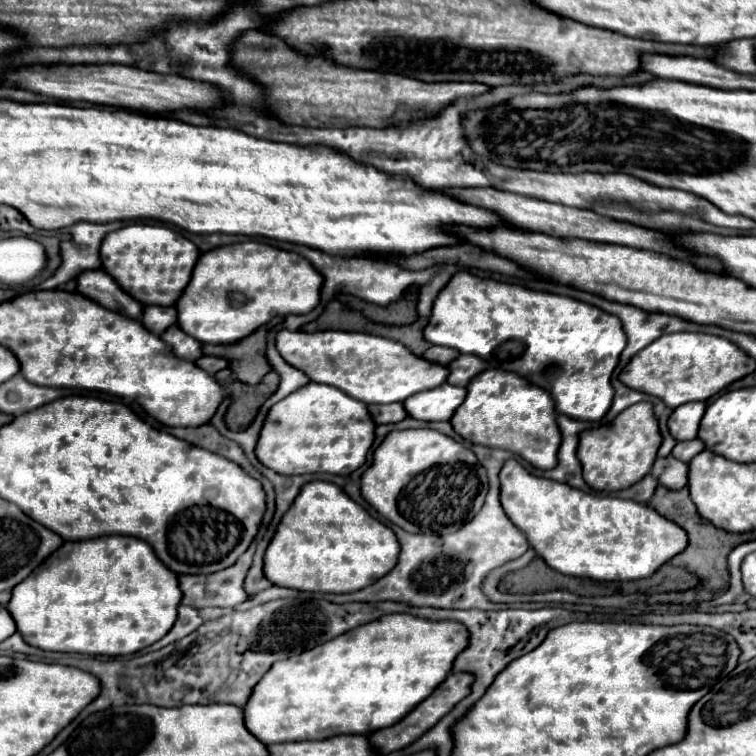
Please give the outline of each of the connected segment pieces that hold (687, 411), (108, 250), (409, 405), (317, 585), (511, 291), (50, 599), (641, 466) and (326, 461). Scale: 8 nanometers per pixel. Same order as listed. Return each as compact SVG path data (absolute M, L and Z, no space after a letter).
M685 403L683 407L677 407L669 417L669 433L677 441L689 441L697 437L697 423L701 423L701 417L705 413L705 403Z
M127 225L119 231L111 231L103 239L99 251L103 269L139 303L143 305L175 305L181 291L191 279L193 265L199 257L199 249L181 233L165 225Z
M443 383L431 391L421 391L419 395L411 395L411 399L405 399L403 405L409 417L413 419L449 421L455 409L463 403L465 395L467 395L467 389L451 387L449 383Z
M311 481L303 485L303 491L299 491L299 499L295 499L287 515L283 515L283 519L279 521L277 531L265 551L263 573L277 587L321 593L353 593L389 573L397 563L397 555L399 541L387 525L371 517L341 487L325 481Z
M457 271L437 295L423 335L433 345L479 355L489 363L489 367L515 371L523 377L527 375L529 383L543 387L553 397L557 413L579 421L599 421L609 411L613 401L611 373L617 367L619 355L627 343L619 319L615 319L615 315L607 315L595 305L517 283L481 279L467 271Z
M105 535L103 539L65 541L39 565L15 591L7 609L17 623L25 643L43 651L85 653L85 655L131 655L159 641L177 619L181 591L177 575L163 567L143 539L129 535Z
M635 403L619 413L609 425L585 429L579 439L577 457L583 467L585 483L595 491L621 491L641 481L653 467L661 435L651 403Z
M307 383L269 409L259 431L255 455L265 467L281 475L321 471L351 475L367 459L367 451L373 443L373 429L375 423L365 403L351 399L337 387Z

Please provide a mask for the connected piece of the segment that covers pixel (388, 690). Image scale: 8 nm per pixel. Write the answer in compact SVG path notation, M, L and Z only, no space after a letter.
M383 615L373 623L355 627L319 647L303 651L285 661L273 663L271 671L255 685L247 701L245 727L263 745L287 741L319 741L335 735L367 735L371 731L391 727L427 699L433 689L449 675L457 653L467 647L469 633L455 621L427 621L411 615Z

